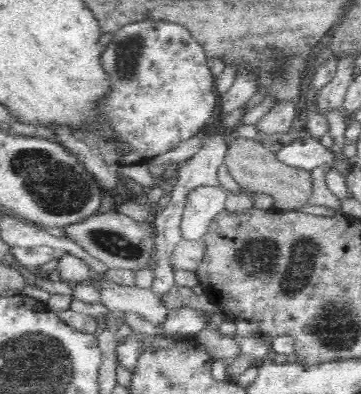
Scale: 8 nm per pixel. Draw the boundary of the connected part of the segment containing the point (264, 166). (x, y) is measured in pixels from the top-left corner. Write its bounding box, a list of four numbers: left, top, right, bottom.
[224,137,313,211]

